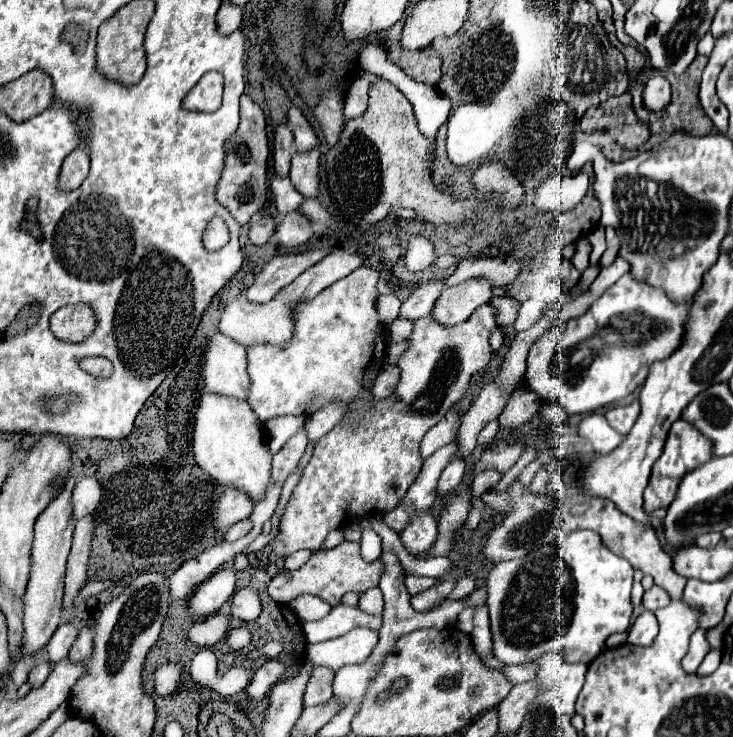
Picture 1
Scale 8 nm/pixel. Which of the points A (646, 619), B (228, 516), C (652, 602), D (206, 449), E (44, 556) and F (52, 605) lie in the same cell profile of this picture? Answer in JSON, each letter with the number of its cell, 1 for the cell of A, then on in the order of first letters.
{"A":1,"B":2,"C":3,"D":4,"E":5,"F":5}

